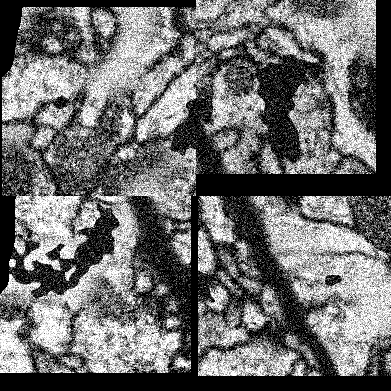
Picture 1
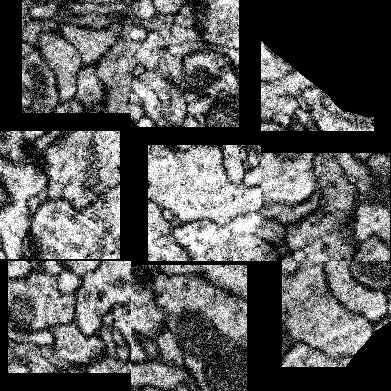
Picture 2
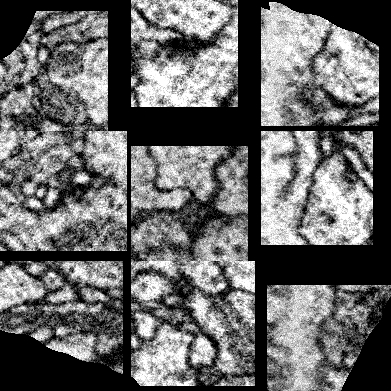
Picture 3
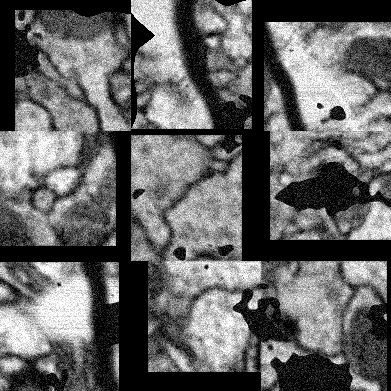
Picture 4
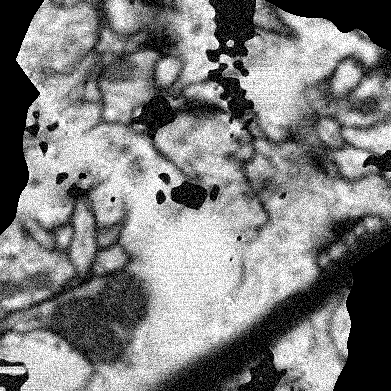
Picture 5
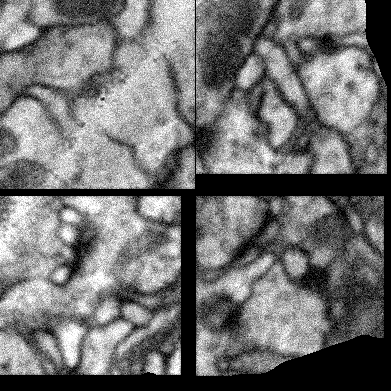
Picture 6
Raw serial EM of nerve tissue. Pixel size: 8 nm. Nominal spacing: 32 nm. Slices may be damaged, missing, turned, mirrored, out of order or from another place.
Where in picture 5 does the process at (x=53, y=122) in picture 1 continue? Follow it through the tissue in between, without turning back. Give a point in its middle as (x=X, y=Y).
(x=166, y=71)

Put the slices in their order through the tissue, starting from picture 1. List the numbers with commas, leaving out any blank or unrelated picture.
1, 4, 3, 6, 2, 5

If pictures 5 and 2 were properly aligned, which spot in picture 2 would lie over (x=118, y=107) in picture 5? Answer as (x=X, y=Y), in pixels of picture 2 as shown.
(x=59, y=309)

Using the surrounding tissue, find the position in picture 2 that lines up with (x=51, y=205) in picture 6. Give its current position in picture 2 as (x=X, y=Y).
(x=161, y=116)

